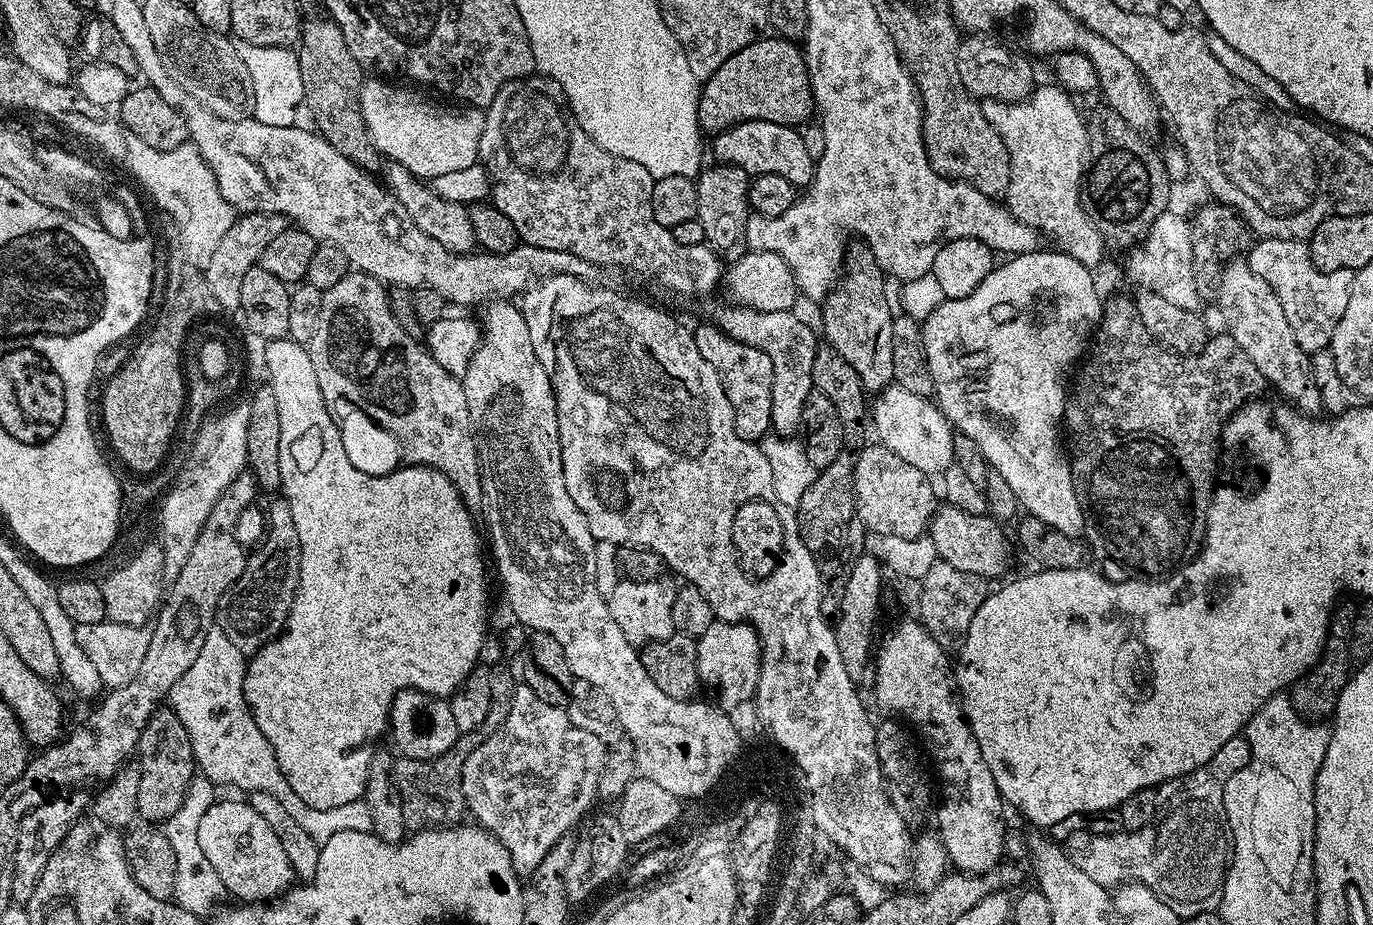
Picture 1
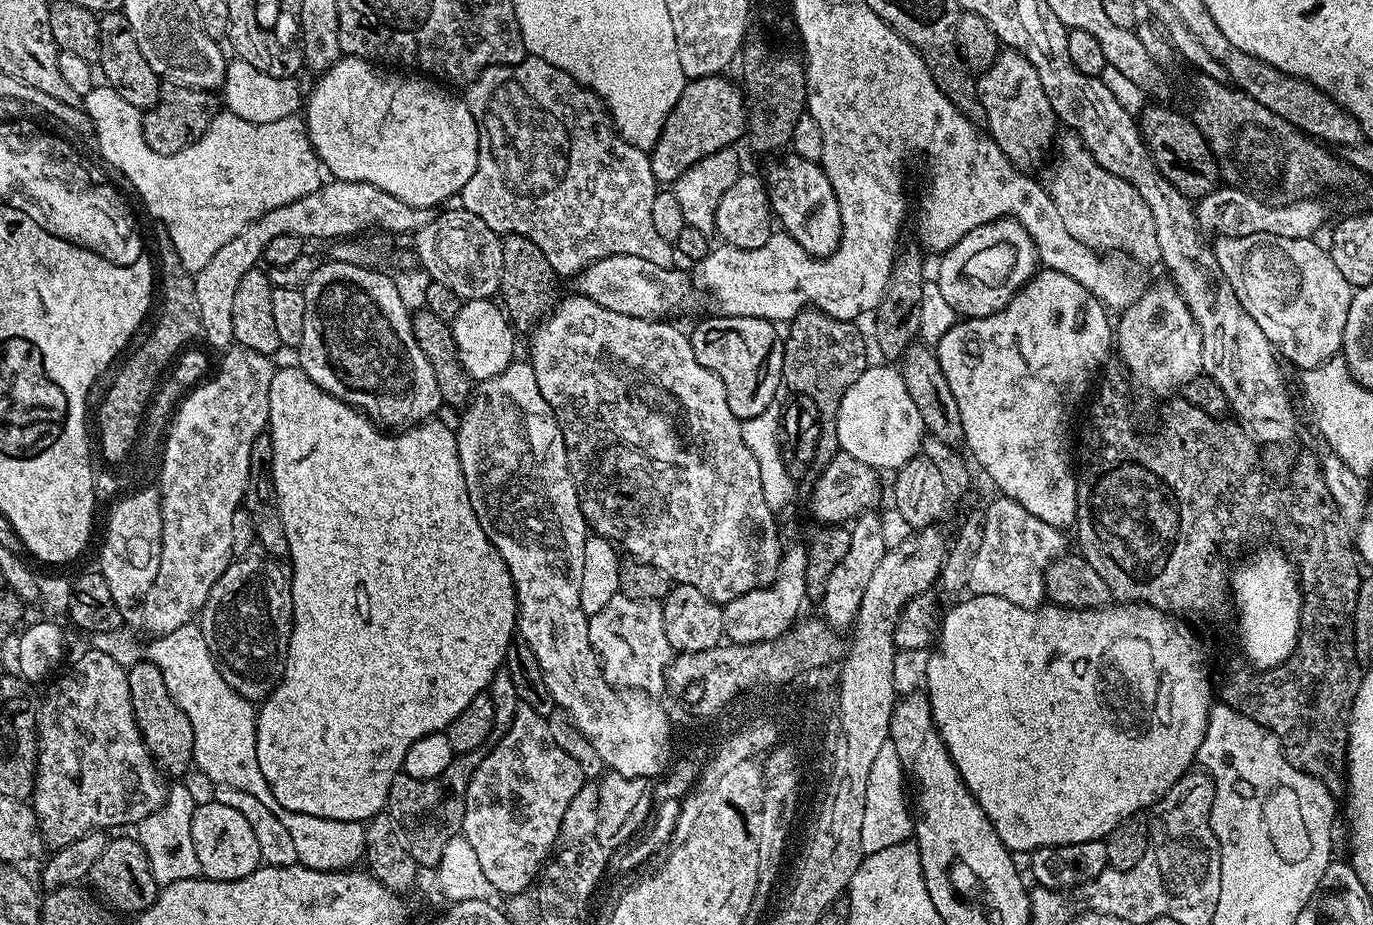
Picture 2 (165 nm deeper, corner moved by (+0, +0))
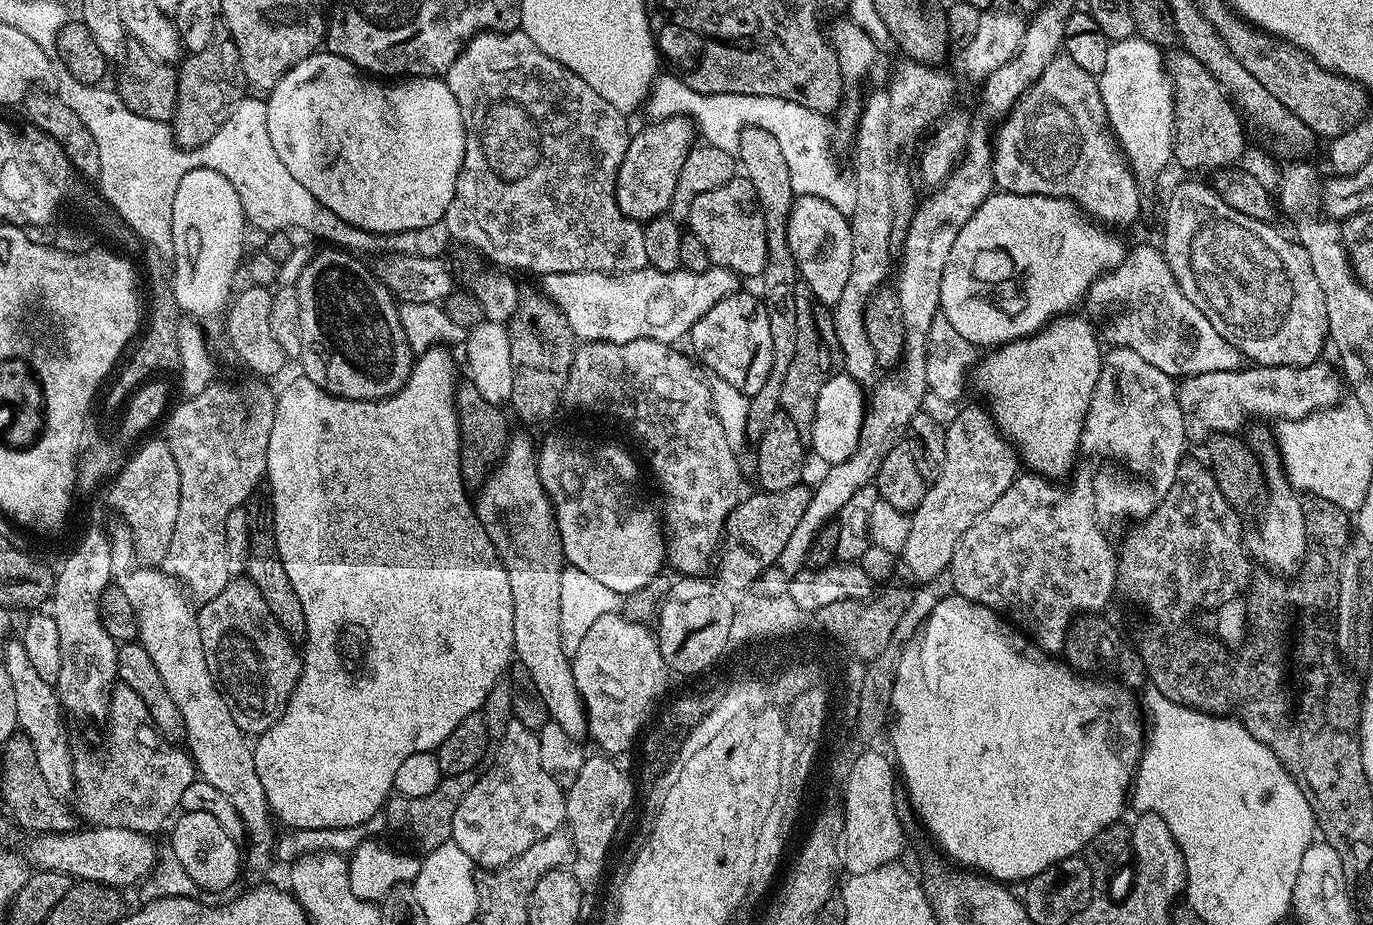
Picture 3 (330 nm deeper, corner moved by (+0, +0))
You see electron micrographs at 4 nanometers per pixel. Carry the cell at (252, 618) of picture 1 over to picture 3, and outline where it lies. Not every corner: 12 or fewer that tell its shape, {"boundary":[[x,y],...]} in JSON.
{"boundary":[[258,586],[199,605],[206,668],[248,736],[281,718],[303,659]]}

